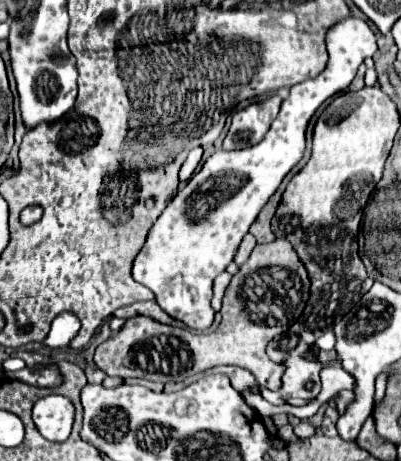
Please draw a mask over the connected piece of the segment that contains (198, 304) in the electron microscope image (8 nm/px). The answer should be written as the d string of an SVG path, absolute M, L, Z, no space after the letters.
M360 18L338 22L326 36L330 54L326 70L290 88L290 96L282 102L278 118L260 144L246 150L214 152L154 222L144 248L134 260L134 280L154 292L156 304L166 314L194 330L206 330L212 324L214 310L210 300L214 278L234 262L238 246L258 212L278 190L284 176L302 160L310 118L324 100L346 90L360 64L378 50L376 34Z

